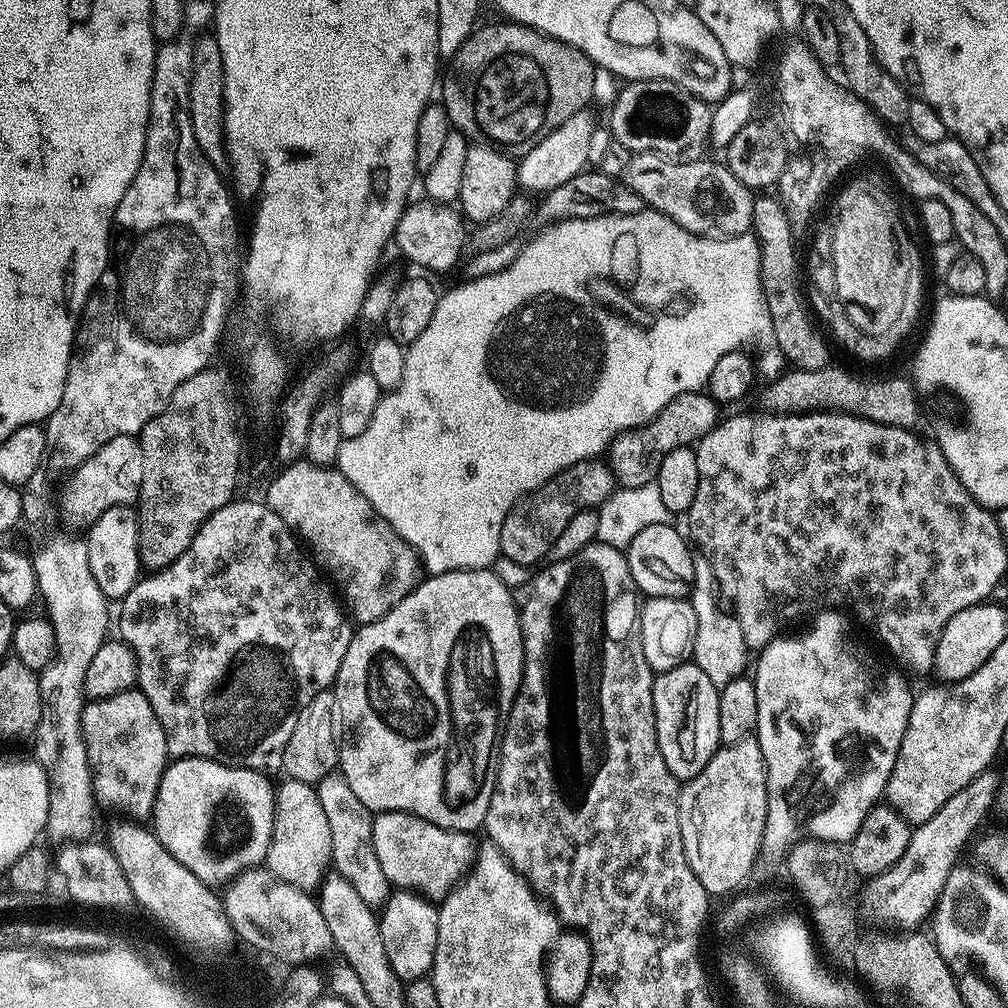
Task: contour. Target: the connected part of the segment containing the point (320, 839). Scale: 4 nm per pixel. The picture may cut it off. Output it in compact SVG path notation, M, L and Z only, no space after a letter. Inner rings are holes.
M287 778L281 781L275 789L276 809L266 867L285 884L305 890L319 889L332 863L330 826L326 823L322 802L318 802L313 785Z

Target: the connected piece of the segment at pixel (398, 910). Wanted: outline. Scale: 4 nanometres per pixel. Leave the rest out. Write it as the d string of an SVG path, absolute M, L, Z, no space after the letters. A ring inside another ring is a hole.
M396 890L389 895L378 916L382 947L390 958L390 970L401 982L425 979L432 971L434 950L438 946L438 908L414 892Z

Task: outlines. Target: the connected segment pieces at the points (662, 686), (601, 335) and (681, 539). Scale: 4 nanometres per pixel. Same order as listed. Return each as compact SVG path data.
M685 662L670 670L659 673L653 679L654 706L656 710L656 733L662 756L670 765L670 774L674 774L681 782L692 780L710 762L710 758L719 748L720 742L720 688L695 662Z
M645 210L638 214L622 214L621 216L599 216L598 218L578 218L577 220L557 220L555 224L547 225L527 245L521 247L518 258L506 266L506 270L498 270L498 274L490 274L486 278L477 280L464 280L460 282L457 288L452 288L448 293L441 295L436 301L434 318L430 318L430 323L426 325L426 330L414 338L412 344L407 345L404 354L404 373L396 388L385 391L377 402L377 408L374 410L373 417L370 418L369 424L366 425L362 433L345 439L338 450L338 458L335 467L340 469L340 473L352 483L374 506L374 510L386 523L394 529L406 541L407 544L413 545L418 553L419 559L433 573L446 572L457 568L479 568L484 559L487 558L488 552L495 553L498 548L498 537L502 534L502 522L504 514L511 510L512 505L520 501L521 498L528 495L530 490L541 488L545 480L549 480L555 473L566 470L569 464L577 464L583 460L591 460L599 457L607 449L608 445L620 435L621 432L627 432L630 428L641 428L644 424L649 424L663 408L667 406L678 394L683 392L698 392L707 385L710 378L710 370L714 370L718 358L722 354L739 352L745 346L743 344L752 343L754 347L760 348L760 360L758 356L758 372L761 377L775 378L785 371L786 361L782 350L778 346L778 338L774 338L774 326L770 322L770 310L766 310L766 298L762 294L762 282L760 281L760 243L756 240L755 235L745 234L743 236L729 236L727 238L709 238L706 236L695 236L693 232L688 232L678 222L674 222L666 214Z
M664 523L646 526L626 550L631 576L636 582L637 589L647 597L683 599L691 593L692 585L697 579L691 547L685 535L682 532L680 534L675 528L675 525Z

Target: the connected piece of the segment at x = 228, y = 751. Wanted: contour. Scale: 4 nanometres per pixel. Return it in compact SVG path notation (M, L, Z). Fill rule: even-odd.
M234 498L229 504L222 506L222 510L214 510L210 518L206 518L198 534L194 534L188 549L170 566L153 571L136 581L136 585L118 604L118 636L136 655L136 684L150 706L154 706L154 714L158 714L158 722L166 734L169 757L216 760L234 768L249 768L255 772L273 774L272 772L279 773L283 769L286 742L290 742L290 733L294 731L294 722L298 722L298 714L305 704L312 701L313 696L335 685L338 666L342 666L342 658L346 658L346 646L350 646L354 628L333 585L325 579L313 557L302 547L296 533L286 526L286 522L282 522L282 518L278 518L278 514L274 514L274 510L268 508L267 503L240 499Z

